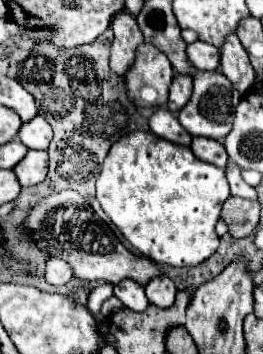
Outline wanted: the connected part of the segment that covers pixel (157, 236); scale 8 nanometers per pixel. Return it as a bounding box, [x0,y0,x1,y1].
[96,131,230,267]

